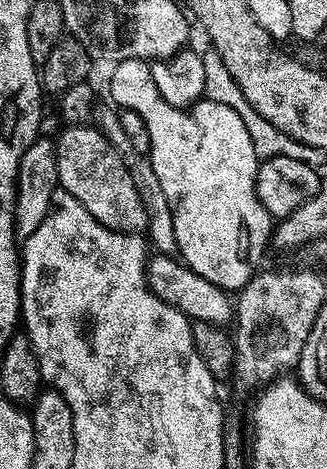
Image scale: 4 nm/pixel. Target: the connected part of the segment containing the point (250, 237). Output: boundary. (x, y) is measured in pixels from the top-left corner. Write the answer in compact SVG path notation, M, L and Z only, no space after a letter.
M142 58L121 60L114 63L110 70L111 98L116 103L111 102L116 107L137 112L137 116L145 120L145 128L149 128L149 161L155 179L160 182L161 192L173 204L172 224L178 257L189 269L197 272L197 276L205 276L209 284L228 292L242 290L253 273L253 267L247 263L251 258L251 242L257 241L263 233L264 237L273 226L271 215L255 194L255 176L261 159L253 148L249 128L245 128L241 116L237 116L233 108L225 108L225 104L200 100L195 103L193 112L169 104L161 92L157 92L157 84L153 84L150 61Z

